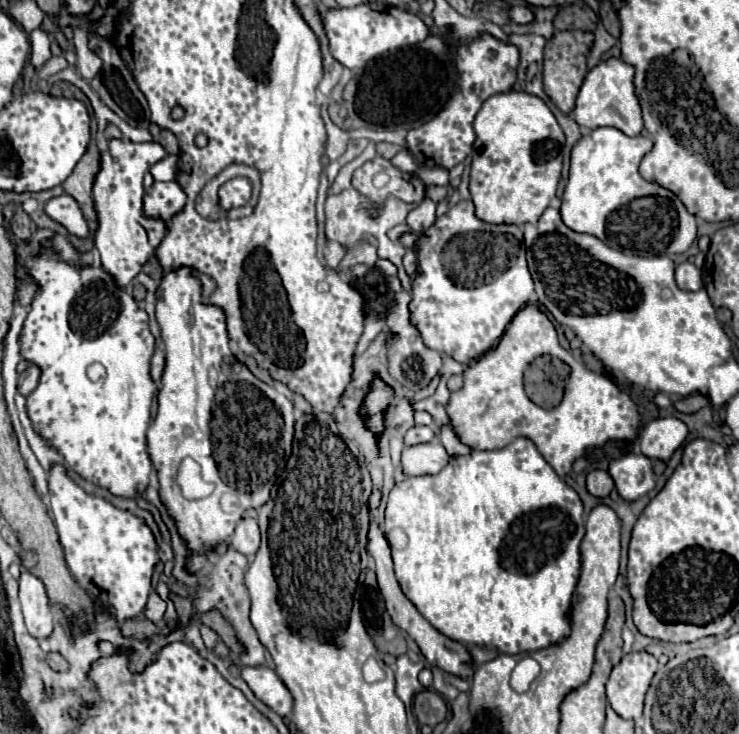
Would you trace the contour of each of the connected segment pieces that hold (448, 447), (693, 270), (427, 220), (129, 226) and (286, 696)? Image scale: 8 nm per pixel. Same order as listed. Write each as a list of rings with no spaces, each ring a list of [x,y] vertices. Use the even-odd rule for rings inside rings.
[[[443,427],[443,429],[441,429],[441,435],[439,435],[439,439],[441,439],[441,443],[443,443],[445,451],[447,451],[451,457],[457,457],[457,455],[467,455],[467,453],[471,453],[471,449],[469,449],[467,445],[459,443],[459,439],[457,439],[457,435],[453,433],[453,429],[451,429],[451,427]]]
[[[689,261],[675,267],[675,281],[683,291],[699,291],[703,287],[701,271]]]
[[[425,195],[425,199],[409,211],[407,215],[407,225],[413,229],[413,231],[425,231],[427,227],[431,227],[431,223],[435,221],[435,203]]]
[[[111,139],[109,149],[101,151],[101,169],[95,175],[93,183],[93,201],[97,211],[97,233],[95,245],[101,253],[101,263],[105,271],[115,275],[115,281],[121,287],[127,287],[131,279],[137,277],[145,261],[155,253],[161,239],[165,237],[165,223],[159,219],[149,219],[141,213],[143,207],[143,175],[145,171],[163,159],[165,149],[153,143],[133,143],[129,139]],[[115,181],[115,191],[113,191]],[[119,185],[119,187],[117,187]]]
[[[241,667],[241,677],[249,685],[249,689],[255,693],[255,697],[261,699],[277,715],[287,717],[291,713],[293,697],[273,669],[269,669],[269,667]]]

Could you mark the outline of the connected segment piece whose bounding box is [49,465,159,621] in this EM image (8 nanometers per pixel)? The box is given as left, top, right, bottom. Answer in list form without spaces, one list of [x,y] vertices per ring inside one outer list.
[[[53,465],[49,473],[49,499],[65,561],[73,577],[83,585],[83,575],[87,575],[99,589],[109,591],[107,603],[117,621],[139,617],[151,591],[153,567],[159,561],[155,537],[149,527],[131,511],[121,511],[101,497],[87,495],[67,477],[61,465]]]

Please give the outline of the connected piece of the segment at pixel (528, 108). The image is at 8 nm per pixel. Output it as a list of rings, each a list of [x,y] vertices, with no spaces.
[[[525,91],[499,93],[483,103],[473,121],[473,131],[475,145],[471,155],[473,163],[469,173],[469,191],[475,203],[475,215],[485,223],[537,223],[557,193],[565,145],[565,135],[549,107],[539,97],[527,95]]]

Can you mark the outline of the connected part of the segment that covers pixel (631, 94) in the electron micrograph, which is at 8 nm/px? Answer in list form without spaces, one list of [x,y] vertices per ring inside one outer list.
[[[615,57],[595,65],[585,75],[583,85],[577,93],[573,119],[579,127],[585,127],[585,129],[597,129],[597,127],[609,125],[623,131],[629,137],[639,135],[643,131],[643,119],[641,119],[641,107],[633,89],[633,67]]]

